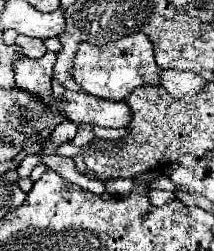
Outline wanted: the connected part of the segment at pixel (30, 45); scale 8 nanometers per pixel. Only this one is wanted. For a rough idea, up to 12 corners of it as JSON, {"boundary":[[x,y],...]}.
{"boundary":[[17,36],[17,46],[27,58],[47,52],[43,40]]}

